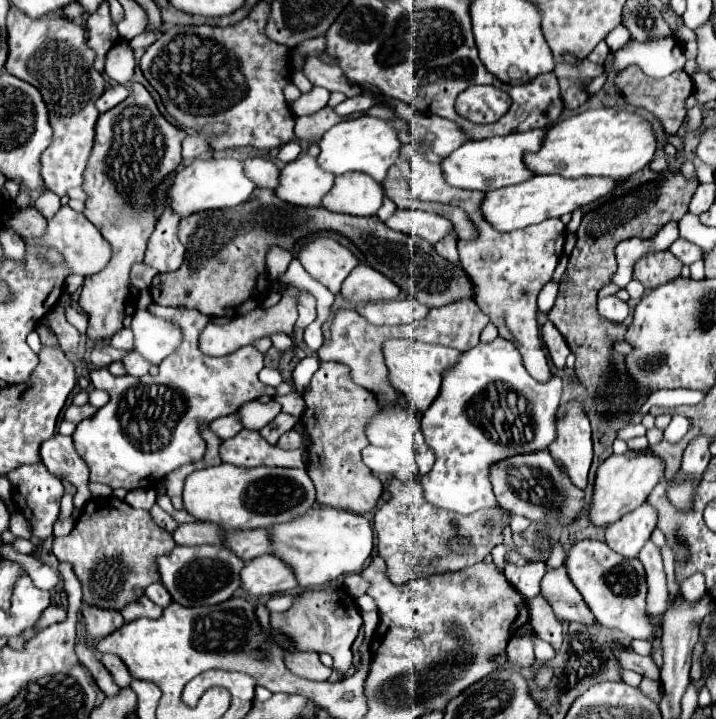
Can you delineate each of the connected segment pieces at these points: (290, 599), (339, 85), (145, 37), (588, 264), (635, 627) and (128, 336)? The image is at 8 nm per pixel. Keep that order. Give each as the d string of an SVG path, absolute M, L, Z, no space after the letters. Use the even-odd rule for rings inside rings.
M282 593L282 595L276 595L276 597L272 597L272 599L268 599L266 601L266 605L268 605L268 609L274 613L274 611L286 611L286 609L290 609L292 607L292 603L298 599L298 595L300 593Z
M306 55L304 75L316 87L326 87L328 91L342 91L346 97L354 97L354 95L358 95L362 91L358 85L348 81L338 65L324 64L316 55Z
M140 33L140 35L136 35L134 39L130 39L128 45L130 45L134 51L142 53L142 51L148 49L156 39L158 39L158 35L152 35L152 33Z
M666 173L658 181L640 187L636 193L610 199L594 211L588 211L578 229L576 247L568 259L568 267L560 279L560 291L554 307L548 313L548 319L566 339L570 351L576 355L574 371L586 387L596 381L596 375L606 375L608 369L614 369L612 355L614 343L624 341L626 329L622 323L606 321L598 315L596 297L599 290L608 284L617 271L617 260L614 249L620 241L630 237L654 237L666 223L680 221L688 211L698 181L688 183L682 173Z
M578 541L568 553L566 569L598 623L604 627L614 627L626 633L630 639L650 641L654 637L658 627L646 613L648 585L640 559L626 559L616 551L610 551L610 547L600 541Z
M120 329L112 339L110 339L110 345L116 347L116 349L122 349L122 351L130 351L134 349L134 333L132 329Z

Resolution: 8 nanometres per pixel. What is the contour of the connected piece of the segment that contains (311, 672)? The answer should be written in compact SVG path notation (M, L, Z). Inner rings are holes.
M294 651L288 655L286 665L300 677L312 679L312 681L328 681L328 677L334 673L330 667L322 665L318 659L318 653L304 653L304 651Z

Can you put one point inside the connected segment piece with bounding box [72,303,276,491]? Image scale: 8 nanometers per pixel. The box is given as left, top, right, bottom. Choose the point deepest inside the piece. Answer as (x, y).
(153, 423)

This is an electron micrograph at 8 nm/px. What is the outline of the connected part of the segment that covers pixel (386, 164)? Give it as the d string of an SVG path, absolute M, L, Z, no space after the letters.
M370 115L334 125L332 129L326 131L326 135L318 145L320 145L318 163L326 171L334 175L342 175L348 171L364 171L370 177L374 177L378 183L386 181L388 169L400 161L400 149L402 149L398 131L388 121Z

